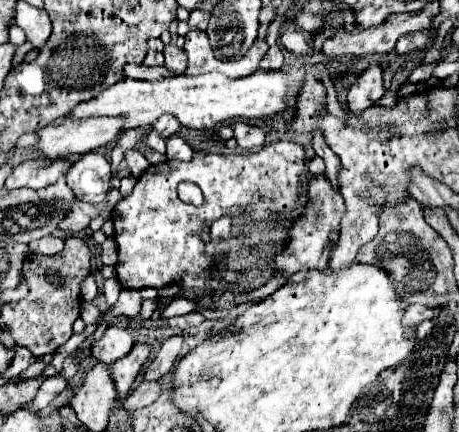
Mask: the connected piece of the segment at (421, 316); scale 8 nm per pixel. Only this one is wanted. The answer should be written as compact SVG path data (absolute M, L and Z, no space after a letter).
M412 304L406 308L406 314L404 314L404 320L402 324L410 326L410 324L420 324L424 320L430 320L438 316L440 309L435 308L426 308L422 304Z

